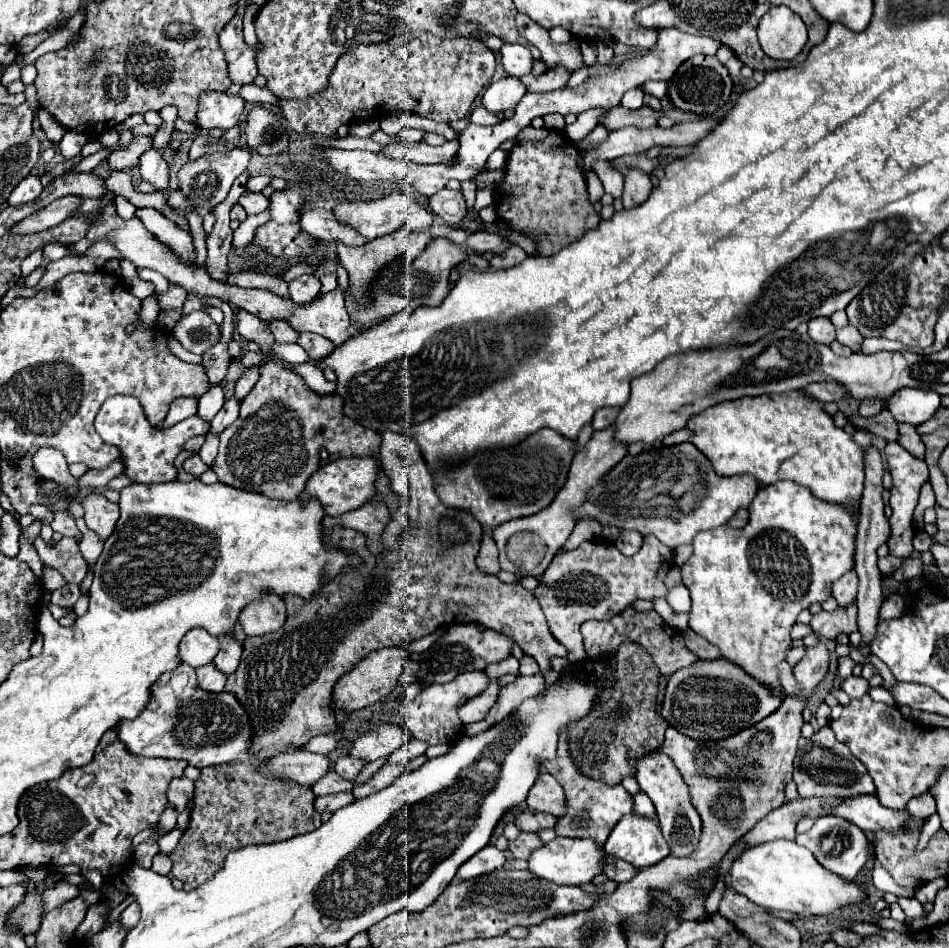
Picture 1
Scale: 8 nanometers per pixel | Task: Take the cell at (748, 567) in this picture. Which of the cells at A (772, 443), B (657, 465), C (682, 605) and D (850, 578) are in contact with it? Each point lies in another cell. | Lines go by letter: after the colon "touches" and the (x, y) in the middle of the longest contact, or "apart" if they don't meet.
A: touches (810, 492)
B: touches (707, 529)
C: touches (689, 595)
D: touches (838, 578)

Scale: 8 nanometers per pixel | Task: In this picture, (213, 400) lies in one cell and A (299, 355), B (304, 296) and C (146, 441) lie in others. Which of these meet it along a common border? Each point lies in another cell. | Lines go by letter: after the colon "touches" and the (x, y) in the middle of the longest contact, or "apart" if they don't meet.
A: apart
B: apart
C: touches (202, 418)

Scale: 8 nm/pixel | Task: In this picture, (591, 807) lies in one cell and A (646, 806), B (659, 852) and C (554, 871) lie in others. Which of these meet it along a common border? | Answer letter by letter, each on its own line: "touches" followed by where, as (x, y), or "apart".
A: touches (633, 804)
B: touches (614, 827)
C: touches (581, 837)

